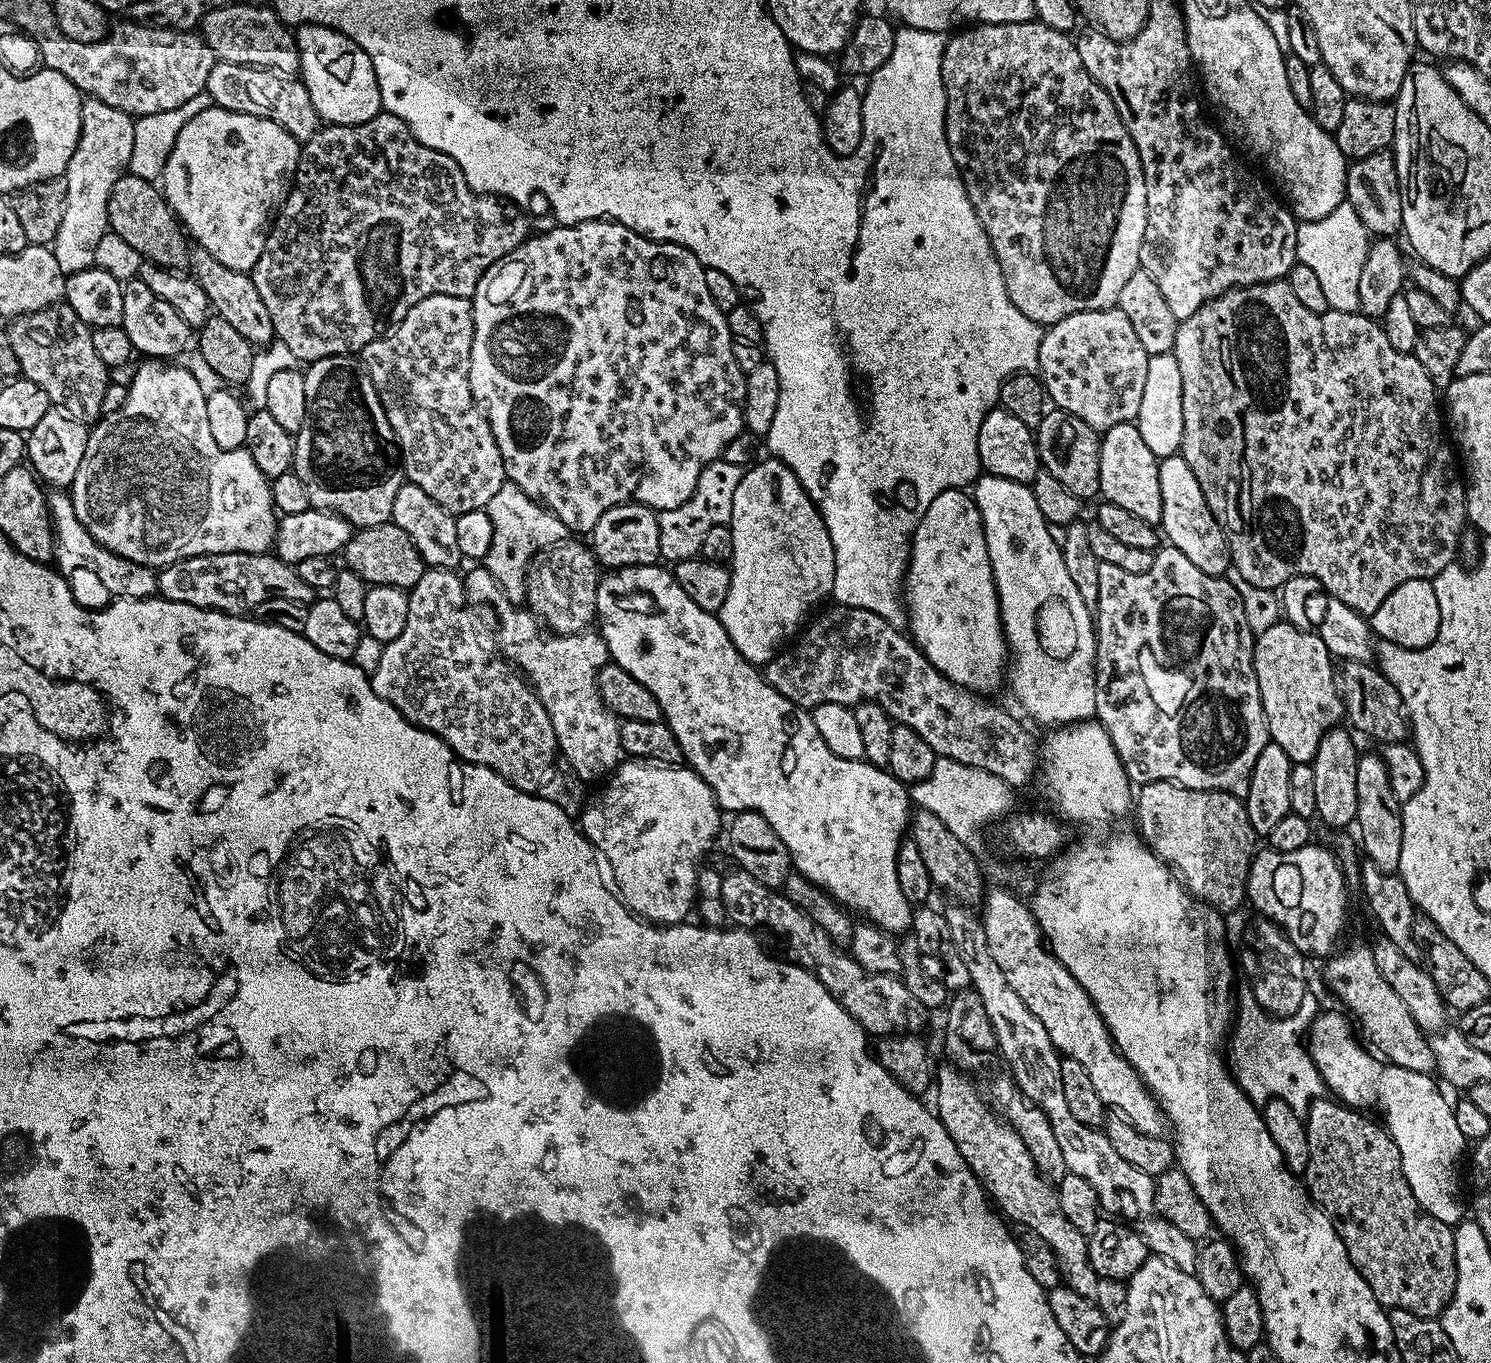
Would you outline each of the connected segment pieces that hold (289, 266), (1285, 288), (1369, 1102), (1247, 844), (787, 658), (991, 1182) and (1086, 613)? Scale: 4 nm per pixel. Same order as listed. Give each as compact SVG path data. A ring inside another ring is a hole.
M382 110L365 124L328 124L321 127L314 138L303 141L292 189L275 217L266 246L250 275L254 286L258 286L258 294L266 305L266 311L270 314L270 322L276 331L275 339L289 347L297 361L311 362L331 356L351 356L363 353L365 346L384 335L393 322L406 318L408 311L422 302L422 298L430 298L433 294L471 298L486 270L528 239L528 223L529 217L522 211L519 203L476 192L466 182L454 158L438 150L430 150L430 146L422 146L422 142L418 142L414 134L410 134L410 126L406 126L402 118Z
M1287 279L1271 280L1265 284L1249 284L1246 288L1232 288L1229 292L1224 292L1218 298L1206 302L1198 310L1194 310L1194 314L1190 314L1190 318L1179 321L1176 325L1174 354L1178 358L1178 371L1182 374L1182 426L1184 427L1184 433L1182 434L1179 455L1184 456L1188 465L1190 465L1190 470L1194 470L1194 478L1198 478L1198 486L1202 486L1202 494L1206 494L1206 502L1210 506L1214 518L1224 529L1231 567L1236 568L1238 574L1242 574L1242 578L1246 578L1246 582L1251 582L1254 586L1280 590L1288 579L1292 579L1296 575L1308 575L1310 578L1318 580L1321 589L1325 593L1328 591L1327 595L1331 599L1346 602L1346 606L1350 606L1361 616L1371 618L1378 606L1381 606L1382 600L1388 594L1393 593L1398 586L1401 586L1402 582L1407 582L1410 579L1431 580L1433 576L1437 576L1439 572L1446 570L1446 566L1457 559L1458 547L1462 539L1462 533L1465 531L1463 528L1466 528L1466 517L1468 515L1466 484L1461 477L1460 480L1456 477L1458 456L1450 443L1449 437L1446 435L1446 428L1442 423L1441 405L1440 408L1436 405L1438 389L1432 383L1430 374L1426 374L1426 370L1422 370L1422 362L1418 362L1416 355L1411 352L1399 352L1394 350L1394 346L1390 346L1390 338L1386 338L1383 327L1373 317L1363 315L1360 312L1333 312L1331 310L1315 312L1314 310L1306 310L1306 306L1302 306L1302 302L1298 302L1294 290L1290 290Z
M1321 1011L1313 1018L1306 1033L1306 1047L1314 1066L1318 1066L1325 1089L1351 1108L1376 1108L1384 1114L1385 1129L1398 1146L1411 1193L1424 1212L1440 1224L1455 1227L1465 1215L1458 1194L1460 1160L1468 1142L1457 1127L1453 1103L1448 1102L1440 1090L1441 1085L1436 1085L1429 1073L1394 1066L1369 1051L1358 1039L1349 1017L1340 1012Z
M1169 780L1141 784L1134 796L1134 824L1152 853L1176 873L1180 883L1197 900L1206 902L1224 914L1228 914L1231 908L1238 907L1240 903L1245 903L1248 871L1258 848L1258 837L1250 826L1248 811L1244 809L1241 797L1232 796L1228 792L1194 790Z
M831 607L795 637L796 644L789 643L776 653L775 658L763 665L764 681L774 686L778 694L782 694L798 707L809 710L826 702L855 706L865 700L873 700L875 704L882 706L882 710L886 710L893 722L910 726L910 730L914 730L918 738L925 740L926 746L930 746L930 750L934 750L937 757L956 760L960 764L988 772L991 776L997 776L1012 790L1017 790L1016 788L1030 783L1031 780L1033 783L1038 772L1037 741L1035 744L1031 734L1006 709L991 704L988 701L991 699L950 683L924 657L924 653L915 643L901 629L886 622L886 618L861 608Z
M955 1066L943 1067L937 1067L934 1072L934 1111L939 1116L942 1126L946 1126L954 1146L958 1146L958 1154L962 1154L969 1170L987 1189L998 1208L1000 1203L999 1211L1005 1217L1013 1216L1018 1223L1024 1224L1020 1226L1038 1234L1038 1238L1042 1238L1048 1244L1052 1253L1056 1255L1056 1264L1067 1287L1072 1288L1074 1294L1095 1301L1098 1277L1092 1271L1087 1239L1078 1234L1078 1230L1074 1230L1070 1222L1066 1222L1058 1206L1056 1189L1051 1183L1048 1185L1044 1181L1047 1179L1030 1158L1026 1142L1022 1142L1022 1138L1018 1138L1014 1129L992 1111L981 1089L965 1073Z
M981 475L975 481L974 499L984 527L986 538L986 550L992 567L992 577L996 587L996 597L1000 603L1000 627L1004 630L1004 641L1008 644L1010 653L1010 671L1006 676L1006 684L1012 687L1016 700L1037 720L1040 724L1052 724L1048 726L1059 726L1061 724L1074 724L1077 720L1088 720L1096 715L1096 630L1094 627L1094 612L1082 602L1082 594L1078 594L1078 586L1074 586L1070 579L1070 573L1066 570L1066 562L1062 562L1062 550L1057 537L1052 537L1053 529L1048 520L1038 510L1038 502L1034 502L1034 494L1027 484L1010 482L1010 478L998 478L997 476Z

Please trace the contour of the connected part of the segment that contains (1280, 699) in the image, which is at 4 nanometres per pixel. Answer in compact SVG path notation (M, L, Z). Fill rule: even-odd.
M1281 622L1270 626L1270 630L1259 633L1252 646L1254 674L1258 678L1258 690L1271 743L1282 746L1293 764L1311 764L1322 736L1345 719L1344 703L1338 687L1338 672L1334 664L1332 668L1334 657L1319 634L1310 631L1307 627Z

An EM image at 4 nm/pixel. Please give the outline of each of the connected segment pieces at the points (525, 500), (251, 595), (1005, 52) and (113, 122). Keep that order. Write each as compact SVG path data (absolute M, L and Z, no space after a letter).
M505 482L502 490L498 490L494 498L490 498L486 511L490 526L494 528L494 538L490 538L490 550L484 555L483 567L490 570L490 574L512 604L523 605L528 595L528 565L543 548L569 539L569 530L539 500L530 498L511 482Z
M223 552L191 556L159 569L156 577L159 595L165 600L186 602L199 608L213 608L231 616L248 616L256 607L270 598L290 598L305 606L317 599L318 593L302 578L295 567L275 554L263 552Z
M1035 18L1017 24L976 24L957 32L960 32L957 36L947 37L942 54L942 82L946 94L944 133L966 194L974 206L974 214L978 214L978 222L982 222L982 230L1002 270L1010 302L1014 302L1014 306L1018 306L1026 318L1041 326L1057 324L1070 314L1117 307L1122 286L1126 286L1130 274L1140 268L1148 207L1142 162L1138 158L1134 138L1130 138L1110 94L1106 94L1106 90L1098 86L1094 78L1090 78L1086 66L1082 66L1082 57L1076 49L1075 39L1069 33L1054 30Z
M91 98L84 100L82 106L82 126L80 127L80 141L68 163L66 179L66 206L62 214L62 226L58 226L58 234L51 245L52 252L57 256L58 263L66 274L81 272L94 265L94 250L98 242L102 242L104 233L109 231L108 203L110 190L114 190L114 182L125 175L134 149L135 119L122 110L114 110L114 106L106 106L106 102L98 102Z

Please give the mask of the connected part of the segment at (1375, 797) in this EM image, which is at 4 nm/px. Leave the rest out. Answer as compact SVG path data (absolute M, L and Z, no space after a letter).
M1364 752L1357 762L1358 808L1354 828L1360 831L1360 844L1364 847L1367 863L1378 866L1383 872L1399 873L1402 858L1402 802L1394 798L1394 789L1390 786L1390 774L1386 774L1386 762L1383 755Z

